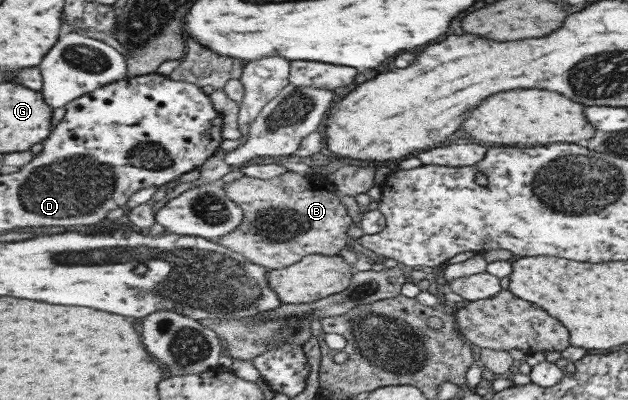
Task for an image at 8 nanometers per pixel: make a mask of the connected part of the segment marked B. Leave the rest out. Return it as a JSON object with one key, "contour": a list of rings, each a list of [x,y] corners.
{"contour":[[[287,171],[271,179],[244,175],[229,184],[218,183],[239,206],[245,206],[245,222],[241,222],[241,230],[237,232],[239,236],[245,234],[243,238],[247,238],[247,242],[255,242],[255,248],[231,248],[231,250],[243,254],[251,262],[269,269],[284,269],[297,264],[311,254],[337,256],[341,254],[343,248],[347,248],[349,228],[353,226],[353,218],[347,206],[341,202],[340,192],[335,183],[328,178],[318,176],[316,172],[305,175]]]}

